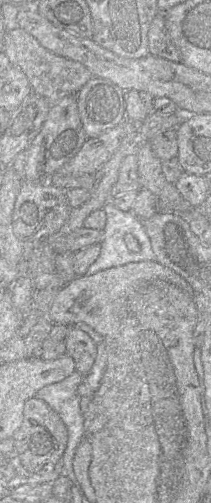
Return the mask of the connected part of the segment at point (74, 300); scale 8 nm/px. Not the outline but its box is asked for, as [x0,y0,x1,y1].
[50,261,195,338]

